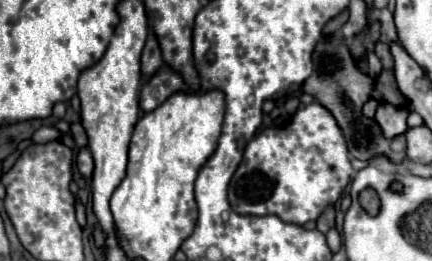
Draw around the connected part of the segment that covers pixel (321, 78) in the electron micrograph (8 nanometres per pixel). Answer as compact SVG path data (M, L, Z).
M337 30L331 36L323 36L319 44L315 46L311 60L313 60L313 74L305 80L305 92L315 96L315 100L333 114L333 118L337 120L347 140L347 148L351 156L357 160L367 160L367 162L375 160L377 156L385 156L389 162L401 164L405 158L405 148L407 148L403 134L389 140L383 136L375 118L363 116L363 104L367 102L371 94L373 80L357 68L355 58L351 56L341 32Z

